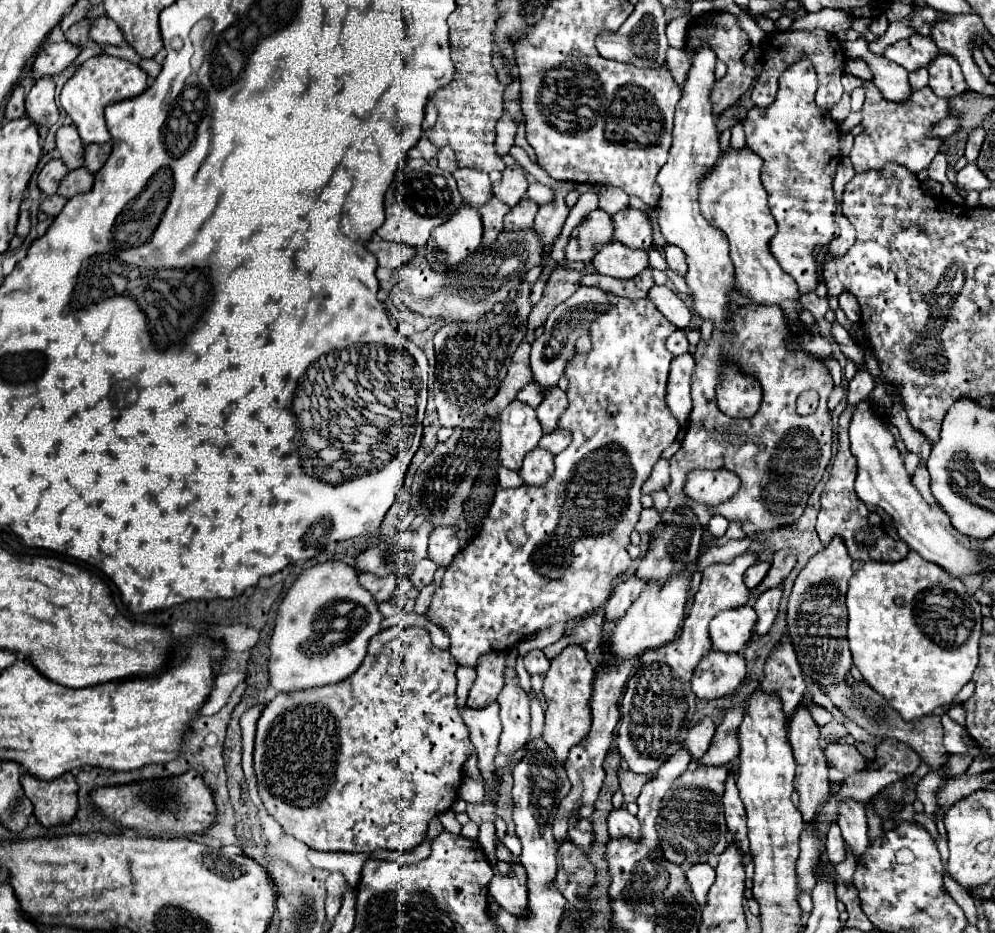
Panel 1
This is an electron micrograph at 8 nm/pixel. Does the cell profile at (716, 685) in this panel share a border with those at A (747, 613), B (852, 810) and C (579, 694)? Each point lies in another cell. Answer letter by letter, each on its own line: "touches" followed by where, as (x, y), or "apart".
A: touches (726, 652)
B: apart
C: apart

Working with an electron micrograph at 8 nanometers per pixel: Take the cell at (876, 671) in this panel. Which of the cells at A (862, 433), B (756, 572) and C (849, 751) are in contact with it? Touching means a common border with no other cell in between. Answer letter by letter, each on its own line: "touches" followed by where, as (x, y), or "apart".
A: touches (936, 564)
B: apart
C: apart

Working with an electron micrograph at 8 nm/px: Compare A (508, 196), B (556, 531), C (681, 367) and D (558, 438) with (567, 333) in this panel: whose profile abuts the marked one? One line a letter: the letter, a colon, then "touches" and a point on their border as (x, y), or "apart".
A: apart
B: touches (600, 315)
C: apart
D: apart

